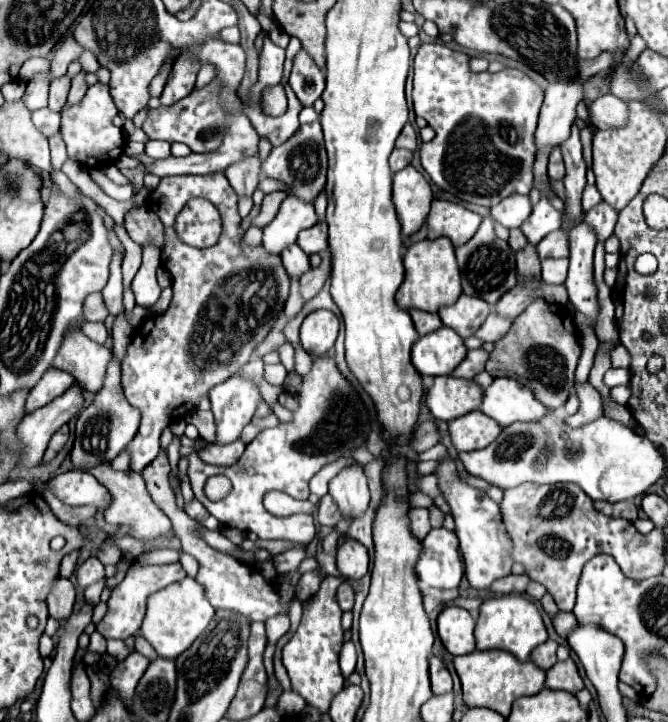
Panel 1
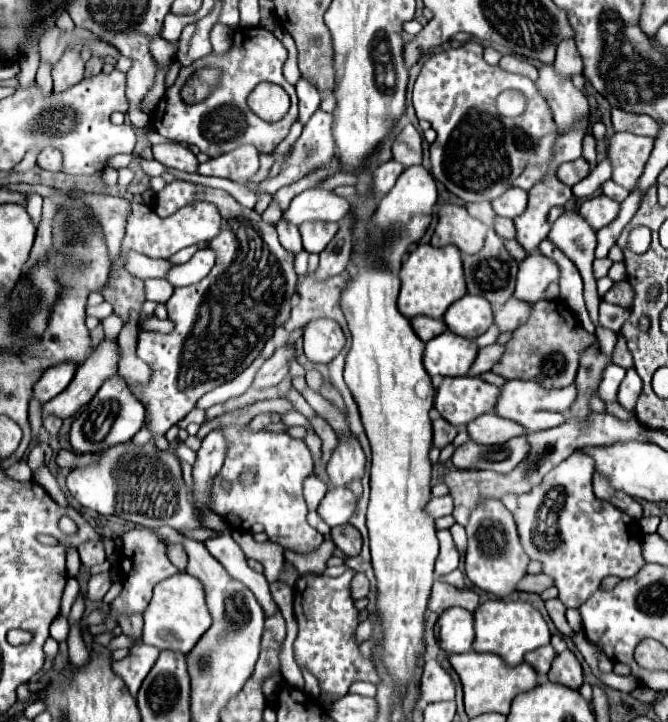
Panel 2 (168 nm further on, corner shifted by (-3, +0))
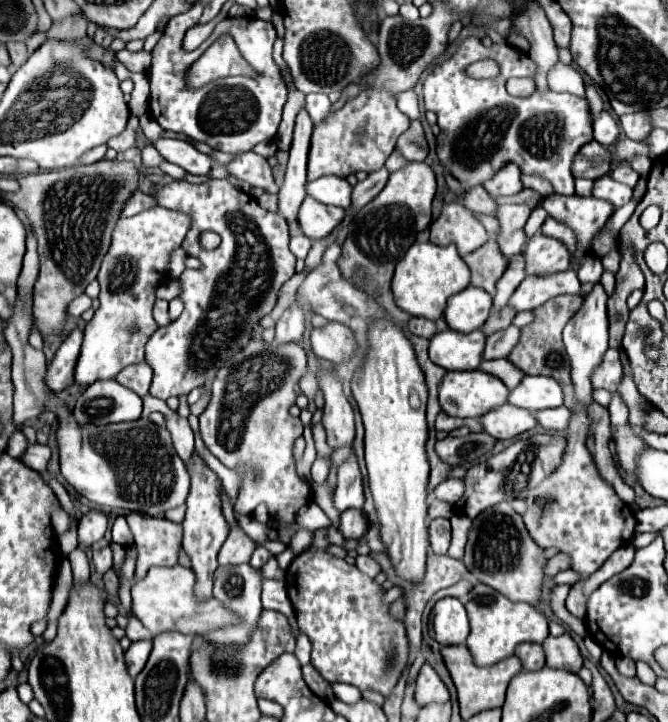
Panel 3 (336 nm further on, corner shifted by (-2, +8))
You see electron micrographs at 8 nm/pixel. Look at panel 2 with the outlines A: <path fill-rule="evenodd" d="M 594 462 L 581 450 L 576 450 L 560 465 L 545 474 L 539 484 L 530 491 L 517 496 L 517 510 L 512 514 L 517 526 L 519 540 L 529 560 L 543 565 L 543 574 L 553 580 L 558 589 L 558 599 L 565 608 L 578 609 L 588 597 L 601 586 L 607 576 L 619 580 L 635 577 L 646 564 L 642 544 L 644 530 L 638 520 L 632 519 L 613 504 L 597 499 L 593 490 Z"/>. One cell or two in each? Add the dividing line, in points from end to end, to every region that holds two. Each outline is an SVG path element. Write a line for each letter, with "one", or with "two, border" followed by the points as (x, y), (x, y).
A: one

